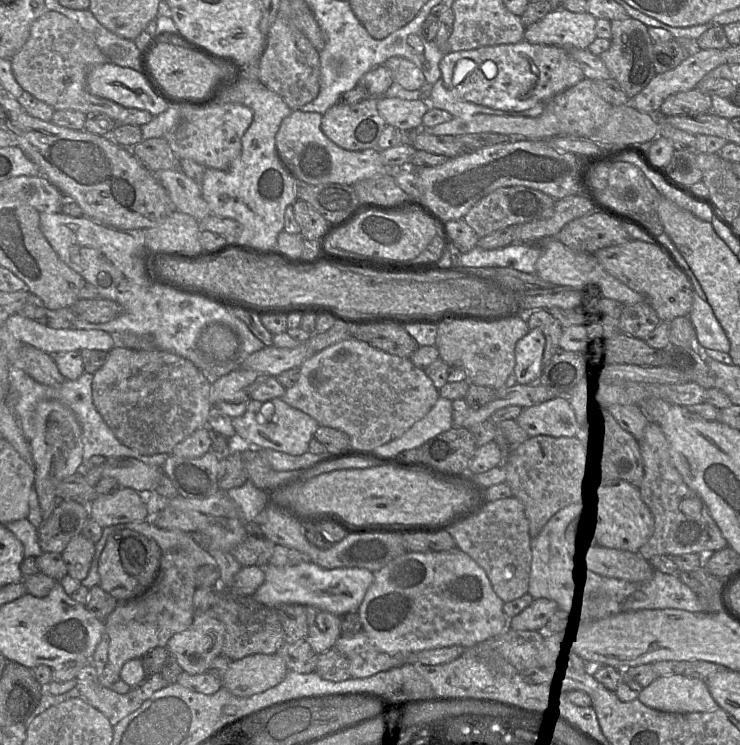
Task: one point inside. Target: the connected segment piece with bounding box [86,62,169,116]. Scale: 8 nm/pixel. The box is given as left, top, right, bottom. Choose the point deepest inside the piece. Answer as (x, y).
(125, 86)

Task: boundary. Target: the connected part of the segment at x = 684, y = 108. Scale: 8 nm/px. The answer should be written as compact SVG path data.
M694 88L668 96L660 106L658 115L688 115L712 113L711 96Z

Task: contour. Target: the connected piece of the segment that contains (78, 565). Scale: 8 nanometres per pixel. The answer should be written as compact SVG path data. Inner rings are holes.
M78 534L70 539L61 552L68 575L82 581L88 575L95 554L95 543Z

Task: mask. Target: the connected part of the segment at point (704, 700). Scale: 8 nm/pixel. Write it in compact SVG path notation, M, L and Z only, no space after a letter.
M685 675L658 677L638 699L649 708L667 713L708 713L719 708L705 681Z

